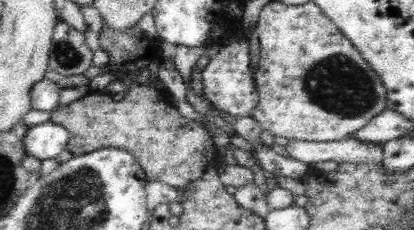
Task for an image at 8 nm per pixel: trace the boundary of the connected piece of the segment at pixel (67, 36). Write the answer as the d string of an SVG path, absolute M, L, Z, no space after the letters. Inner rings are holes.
M60 19L54 26L49 54L50 69L64 77L82 75L90 65L93 65L93 53L86 45L84 35Z

